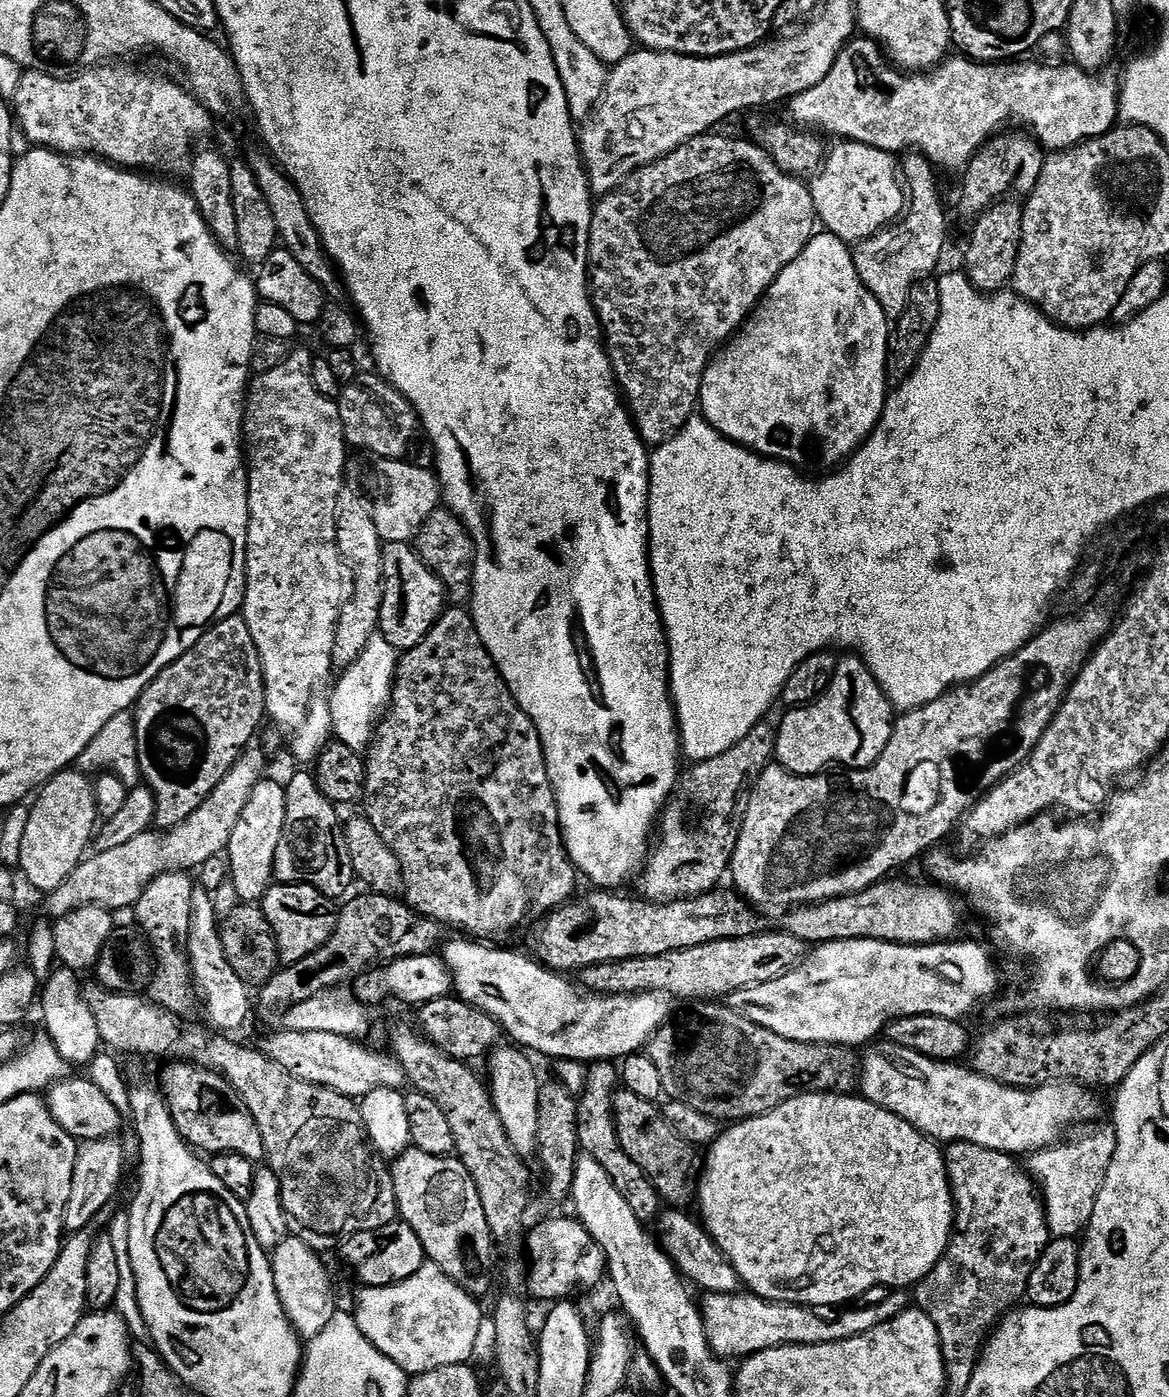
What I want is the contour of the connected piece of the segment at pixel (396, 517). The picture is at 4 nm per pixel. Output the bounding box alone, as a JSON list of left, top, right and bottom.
[372,459,442,543]

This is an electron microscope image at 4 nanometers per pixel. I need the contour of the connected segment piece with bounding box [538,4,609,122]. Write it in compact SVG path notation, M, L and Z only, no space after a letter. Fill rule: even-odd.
M544 4L544 12L540 12L538 24L547 40L547 45L550 46L551 56L562 80L563 90L566 92L567 108L571 112L572 119L576 122L585 121L606 90L609 69L579 41L566 19L562 4L552 4L552 8Z

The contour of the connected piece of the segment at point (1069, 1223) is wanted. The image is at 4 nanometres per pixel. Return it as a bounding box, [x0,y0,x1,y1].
[1026,1123,1116,1237]

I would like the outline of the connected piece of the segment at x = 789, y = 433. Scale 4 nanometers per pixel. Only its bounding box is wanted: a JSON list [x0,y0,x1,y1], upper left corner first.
[699,230,890,474]

